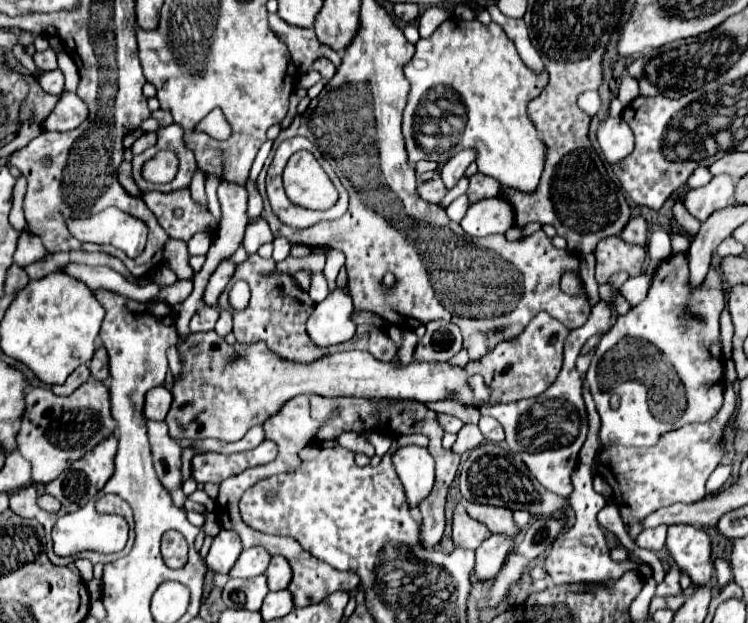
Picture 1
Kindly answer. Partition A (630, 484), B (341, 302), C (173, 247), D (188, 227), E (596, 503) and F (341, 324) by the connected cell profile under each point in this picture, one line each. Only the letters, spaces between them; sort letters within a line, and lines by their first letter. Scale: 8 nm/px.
A
B F
C
D
E

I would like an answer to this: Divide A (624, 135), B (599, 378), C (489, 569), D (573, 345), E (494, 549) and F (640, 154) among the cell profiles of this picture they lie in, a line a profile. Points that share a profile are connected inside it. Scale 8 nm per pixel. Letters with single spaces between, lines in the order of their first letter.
A
B
C E
D
F

